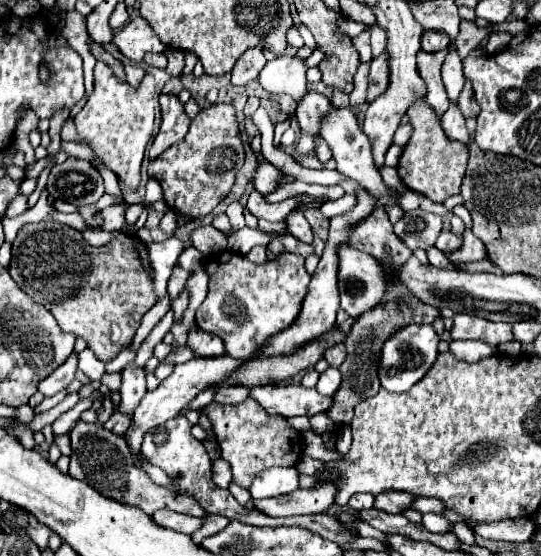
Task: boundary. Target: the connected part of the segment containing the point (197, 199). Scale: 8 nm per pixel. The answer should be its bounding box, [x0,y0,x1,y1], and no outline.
[147,103,245,221]

